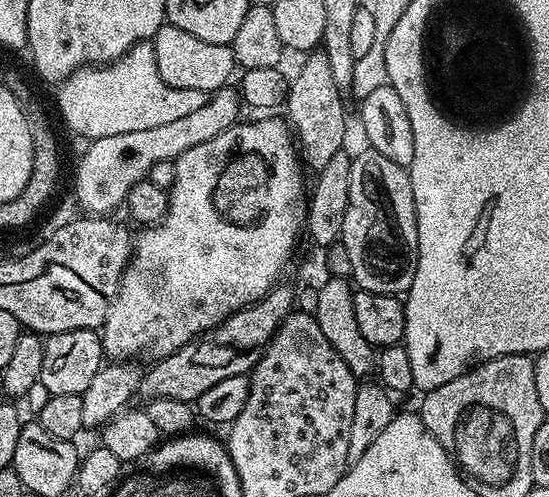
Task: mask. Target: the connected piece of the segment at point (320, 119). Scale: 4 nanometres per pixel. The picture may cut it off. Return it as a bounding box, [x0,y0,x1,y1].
[283,52,345,172]

